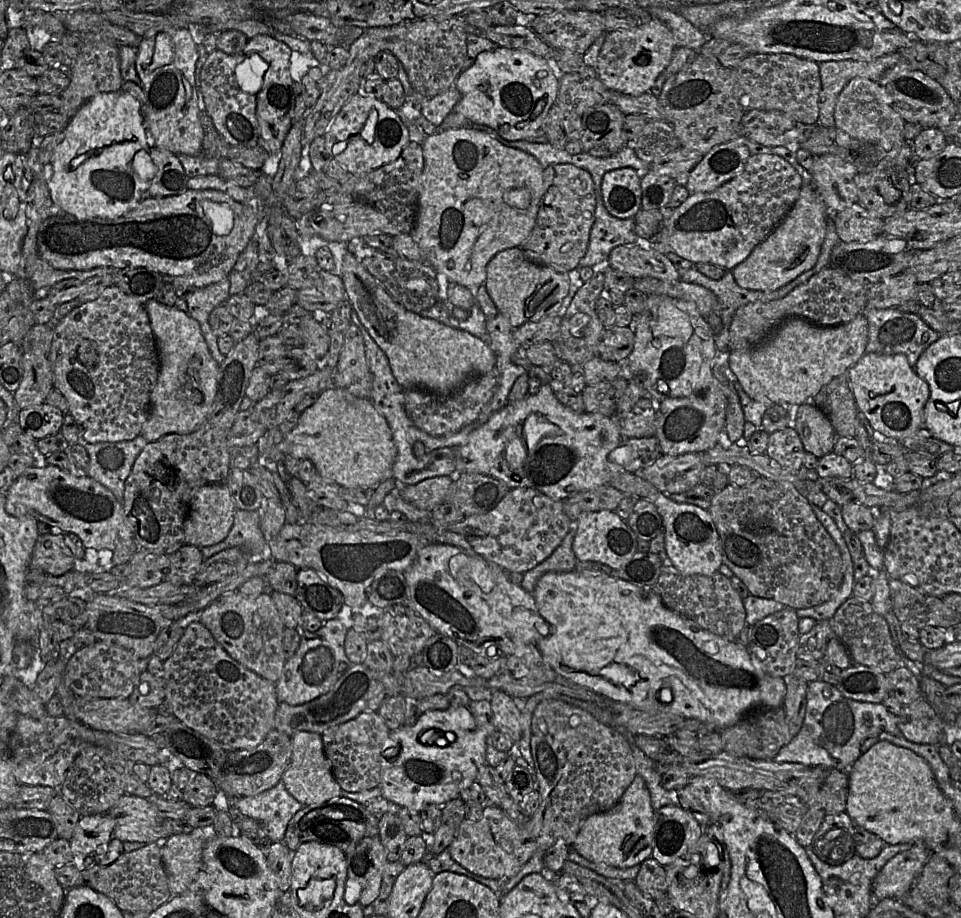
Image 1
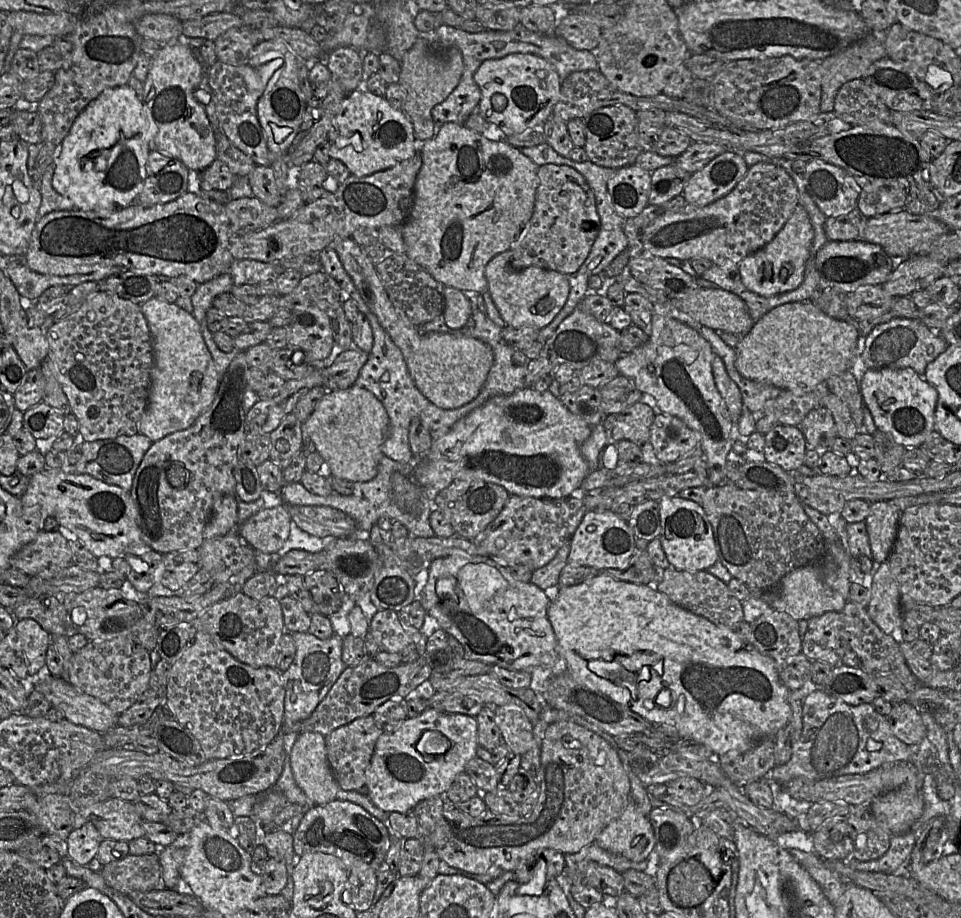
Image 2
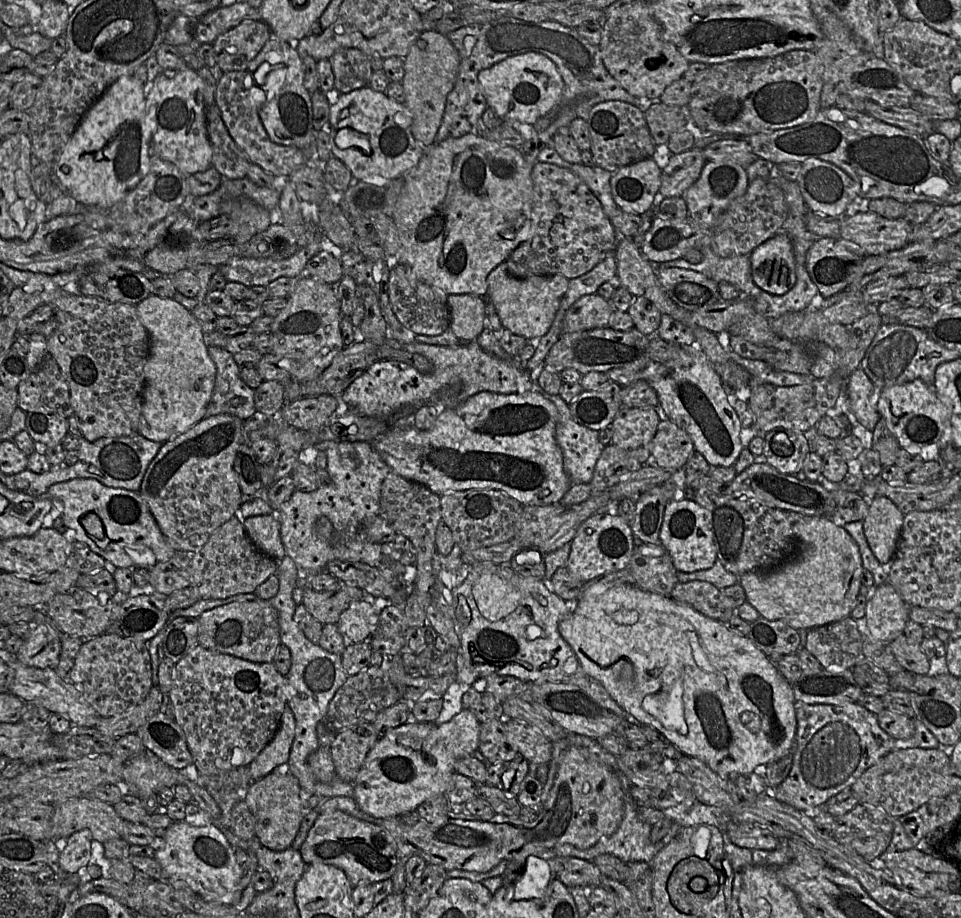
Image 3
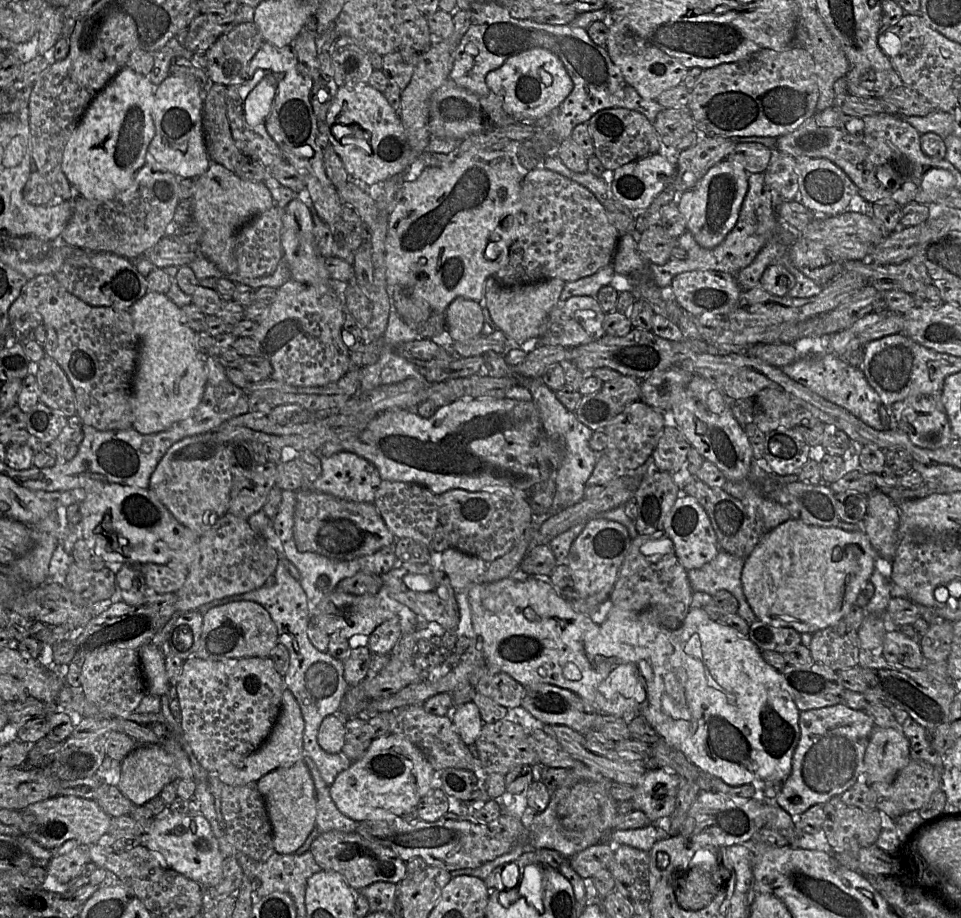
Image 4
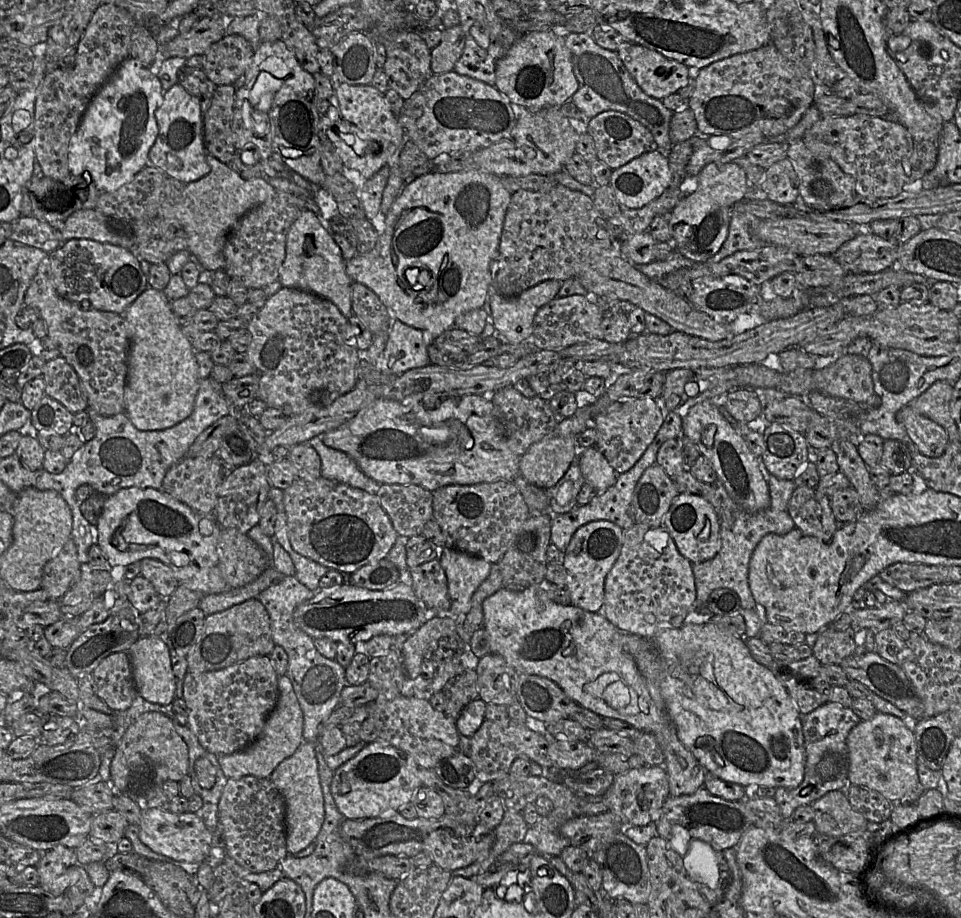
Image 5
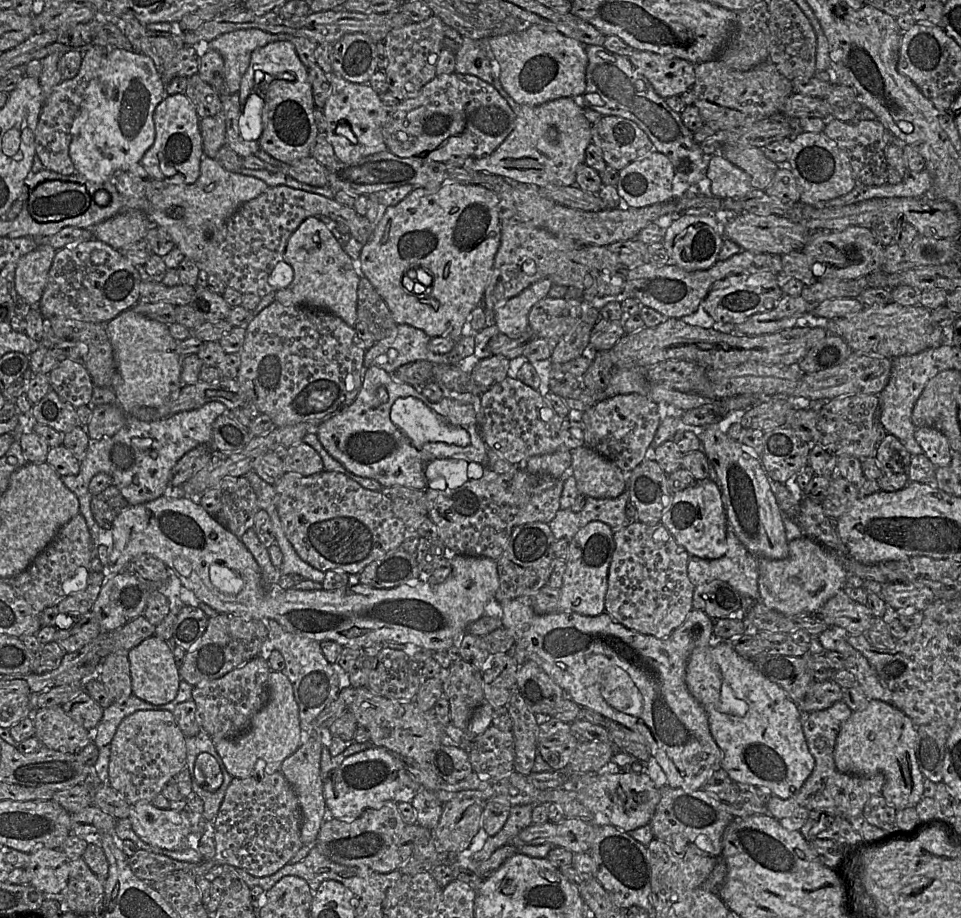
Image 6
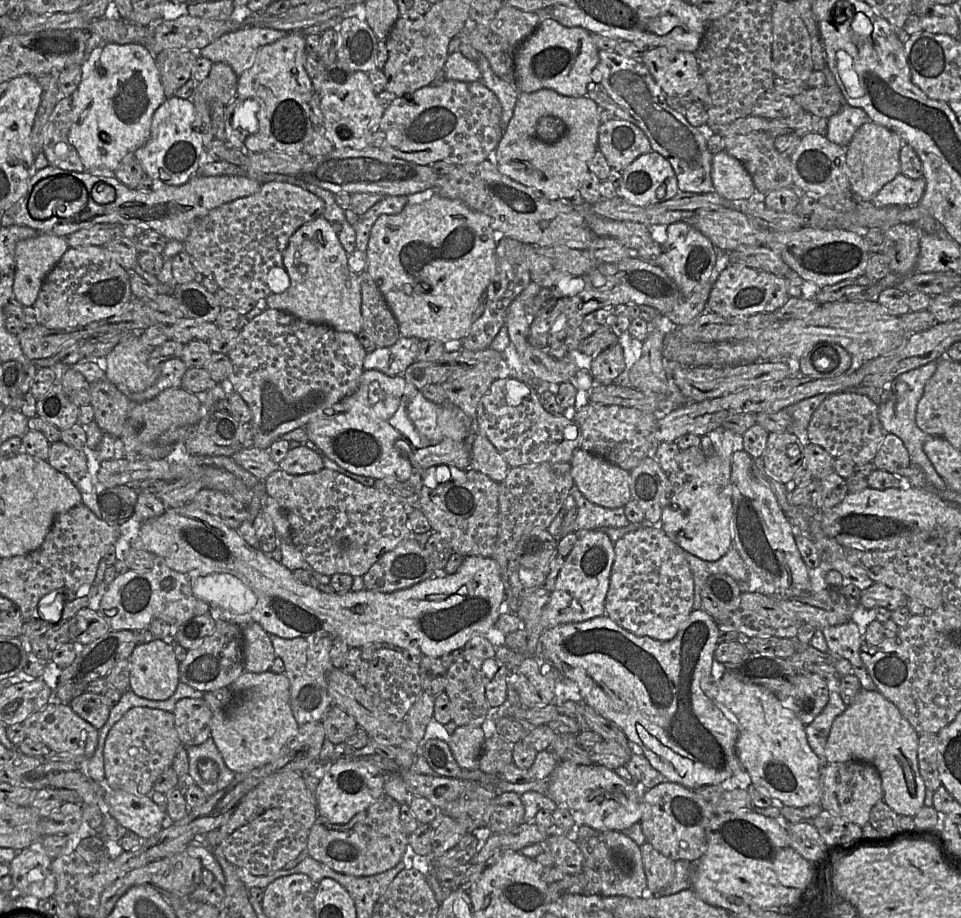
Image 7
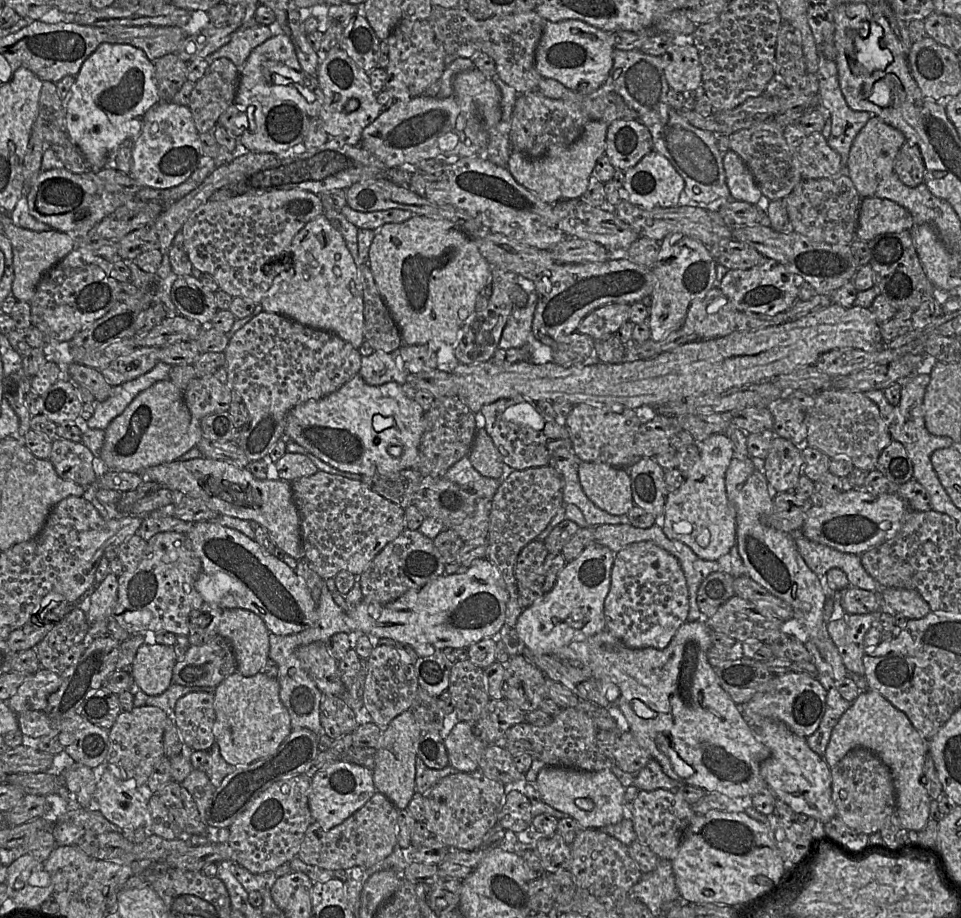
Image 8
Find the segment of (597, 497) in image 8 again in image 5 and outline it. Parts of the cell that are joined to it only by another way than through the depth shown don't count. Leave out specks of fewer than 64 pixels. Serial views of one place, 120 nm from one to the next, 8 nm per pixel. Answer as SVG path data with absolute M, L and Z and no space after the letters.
M596 447L578 448L577 461L586 483L597 492L606 491L616 483L617 473Z

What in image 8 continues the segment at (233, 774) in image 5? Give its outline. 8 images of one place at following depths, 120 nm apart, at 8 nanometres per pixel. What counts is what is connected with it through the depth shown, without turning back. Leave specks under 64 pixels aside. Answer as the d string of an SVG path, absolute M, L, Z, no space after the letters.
M236 671L215 687L213 694L215 742L223 759L234 767L273 754L292 731L289 712L280 699L279 682L264 672L246 677Z

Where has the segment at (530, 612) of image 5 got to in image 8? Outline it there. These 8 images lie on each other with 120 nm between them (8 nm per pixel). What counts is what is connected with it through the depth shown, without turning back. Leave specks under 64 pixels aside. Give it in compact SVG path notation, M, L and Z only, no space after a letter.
M704 619L697 621L686 621L682 624L670 644L664 649L641 648L632 649L625 646L620 640L615 638L609 631L604 630L592 637L587 638L578 646L578 663L583 667L588 667L596 679L610 681L620 689L620 698L617 708L626 718L629 731L634 735L638 743L656 760L663 772L670 778L689 786L702 788L706 792L717 792L730 798L752 797L756 793L766 788L761 776L761 764L769 757L769 750L757 739L748 721L745 719L741 709L721 687L715 669L709 664L707 652L712 645L710 638L710 628Z

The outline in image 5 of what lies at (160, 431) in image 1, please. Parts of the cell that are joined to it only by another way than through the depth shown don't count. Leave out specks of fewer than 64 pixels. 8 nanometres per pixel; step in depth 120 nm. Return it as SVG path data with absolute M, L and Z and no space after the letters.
M163 290L144 291L123 310L123 322L129 339L125 413L140 431L173 427L192 413L199 390L193 345L182 332Z

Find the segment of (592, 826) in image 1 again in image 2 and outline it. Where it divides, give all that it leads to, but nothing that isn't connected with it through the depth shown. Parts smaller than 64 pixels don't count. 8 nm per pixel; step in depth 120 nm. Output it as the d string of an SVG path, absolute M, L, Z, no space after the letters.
M631 800L621 816L601 831L595 843L614 854L641 862L655 849L655 835L649 818Z

